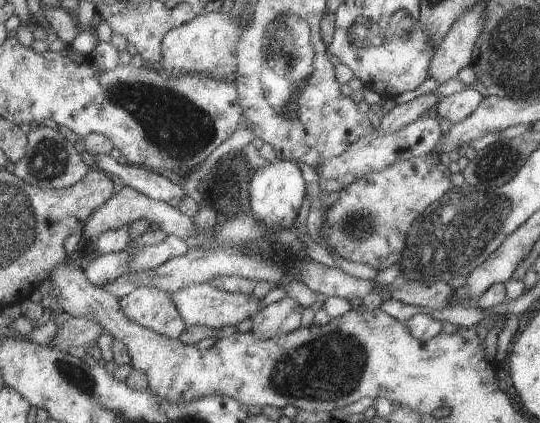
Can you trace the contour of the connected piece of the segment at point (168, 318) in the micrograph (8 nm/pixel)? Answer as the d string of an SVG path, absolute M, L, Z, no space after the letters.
M142 286L118 299L118 303L126 317L134 323L167 338L177 339L186 325L167 293L158 288Z

